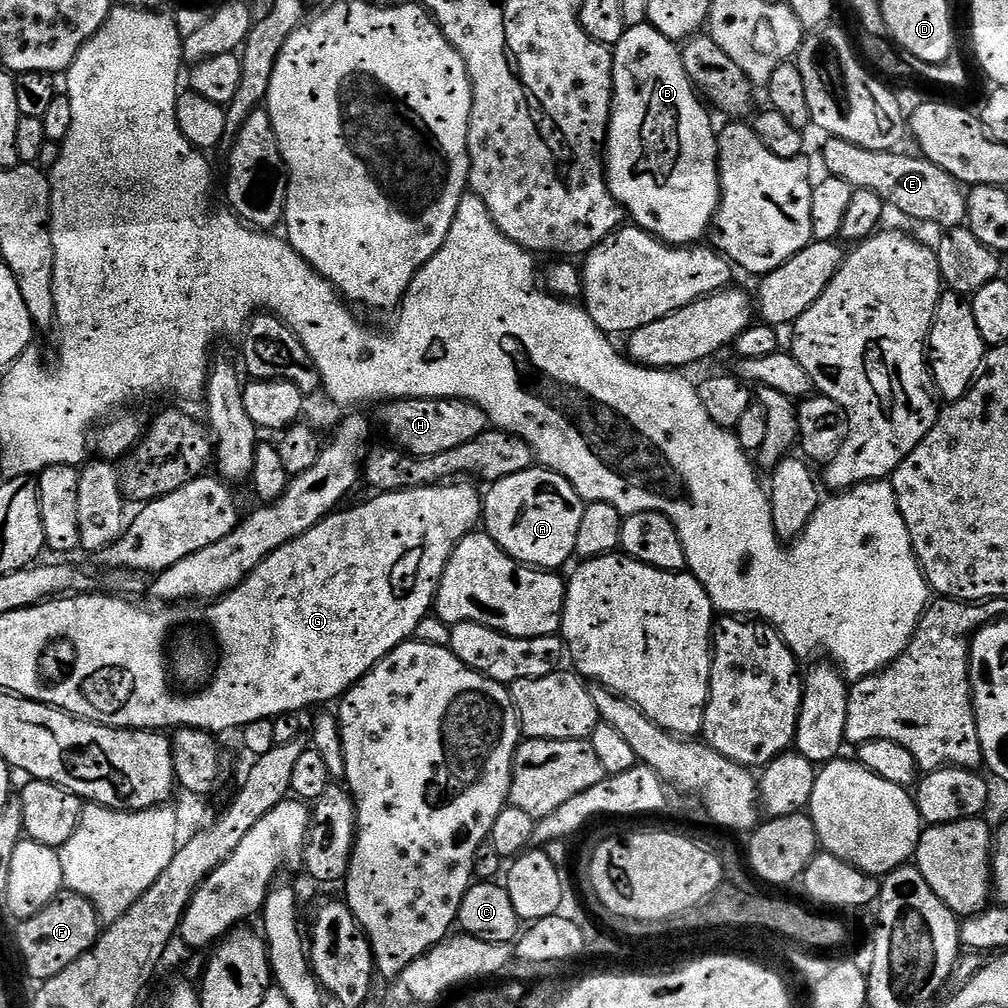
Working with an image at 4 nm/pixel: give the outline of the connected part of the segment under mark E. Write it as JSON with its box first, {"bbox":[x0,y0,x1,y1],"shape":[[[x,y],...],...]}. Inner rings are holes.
{"bbox":[824,136,968,230],"shape":[[[828,136],[824,144],[824,172],[834,178],[842,178],[842,182],[850,182],[852,188],[865,188],[874,190],[878,198],[884,200],[889,209],[897,208],[904,216],[912,220],[929,220],[937,224],[940,230],[951,230],[961,227],[968,215],[968,198],[965,189],[946,170],[934,166],[923,156],[913,154],[907,156],[901,150],[891,152],[879,152],[878,150],[866,150],[862,146],[854,146],[854,142],[846,142],[837,136]]]}

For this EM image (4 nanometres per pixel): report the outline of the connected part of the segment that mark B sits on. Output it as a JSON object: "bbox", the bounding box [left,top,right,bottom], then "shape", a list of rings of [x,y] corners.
{"bbox":[606,22,720,246],"shape":[[[645,22],[634,26],[633,28],[625,27],[622,38],[618,43],[611,49],[612,54],[612,117],[608,123],[608,143],[606,145],[606,175],[608,178],[608,192],[617,200],[621,208],[624,209],[625,213],[630,217],[631,223],[642,229],[644,232],[648,232],[651,236],[656,237],[657,240],[664,241],[665,244],[671,244],[673,246],[692,246],[700,240],[709,235],[712,221],[716,219],[716,212],[720,208],[720,161],[716,159],[716,137],[718,135],[717,125],[712,125],[712,120],[708,117],[709,109],[706,107],[705,101],[698,95],[692,80],[686,74],[686,70],[682,66],[682,58],[680,57],[680,48],[671,40],[663,36],[656,28],[652,27],[651,24]]]}

